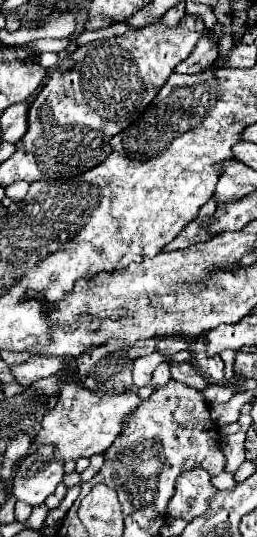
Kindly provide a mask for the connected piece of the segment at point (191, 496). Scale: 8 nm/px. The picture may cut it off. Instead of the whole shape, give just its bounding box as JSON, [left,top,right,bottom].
[169,469,217,521]

